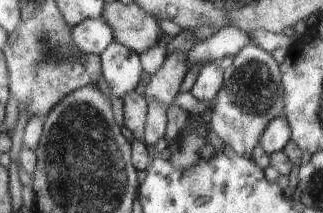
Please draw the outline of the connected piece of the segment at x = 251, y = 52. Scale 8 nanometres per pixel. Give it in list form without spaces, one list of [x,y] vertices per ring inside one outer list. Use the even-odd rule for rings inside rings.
[[[251,43],[239,50],[233,64],[225,70],[222,88],[210,103],[197,101],[187,92],[181,94],[175,103],[189,115],[201,115],[209,111],[211,131],[217,134],[225,147],[231,148],[239,156],[245,156],[257,146],[261,134],[270,126],[269,122],[273,123],[283,116],[285,86],[281,86],[281,82],[282,75],[273,56]]]

